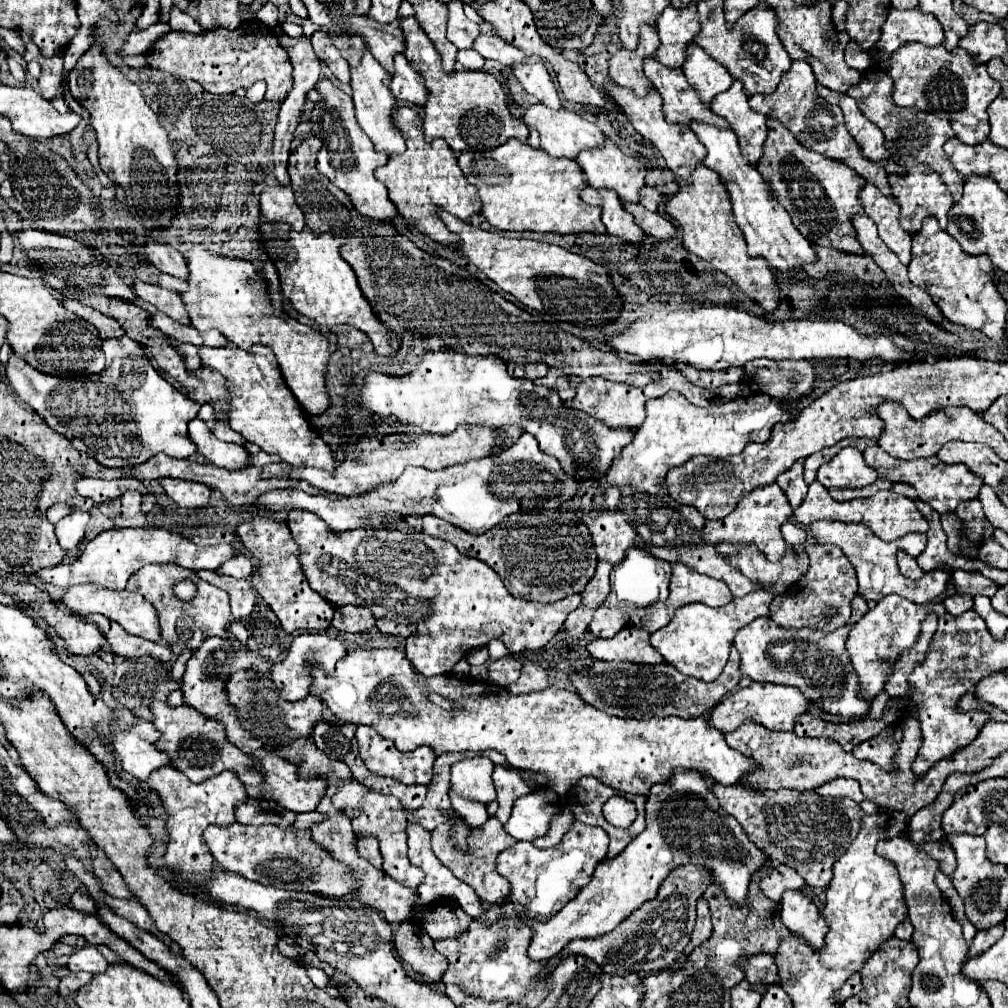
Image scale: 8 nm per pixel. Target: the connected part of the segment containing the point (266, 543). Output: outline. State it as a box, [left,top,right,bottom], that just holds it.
[236,517,334,633]

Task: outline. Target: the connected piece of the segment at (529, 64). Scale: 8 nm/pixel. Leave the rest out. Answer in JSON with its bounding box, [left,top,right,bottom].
[512,55,560,109]

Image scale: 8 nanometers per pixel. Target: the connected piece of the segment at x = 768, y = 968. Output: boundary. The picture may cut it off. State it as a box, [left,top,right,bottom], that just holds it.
[744,955,778,985]

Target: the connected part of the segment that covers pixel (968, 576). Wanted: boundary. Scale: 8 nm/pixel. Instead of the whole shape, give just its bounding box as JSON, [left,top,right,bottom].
[952,571,998,597]

